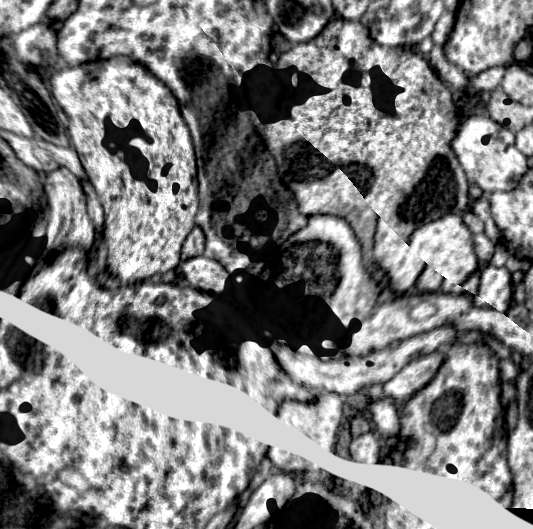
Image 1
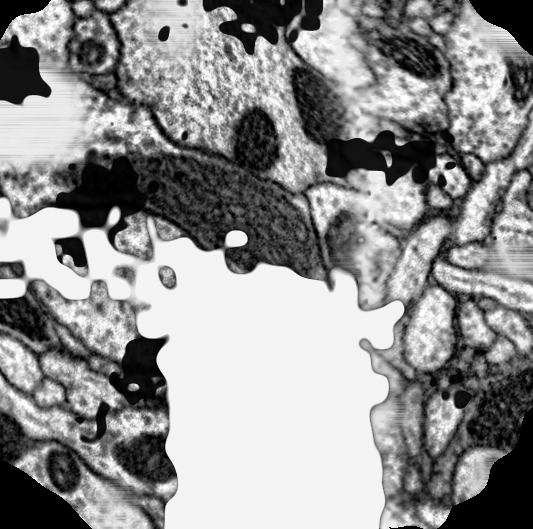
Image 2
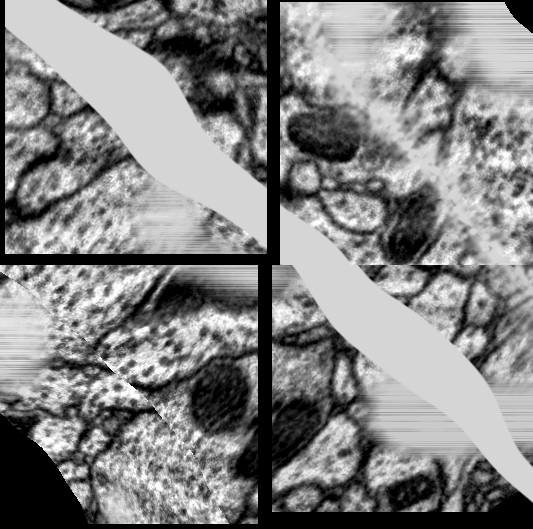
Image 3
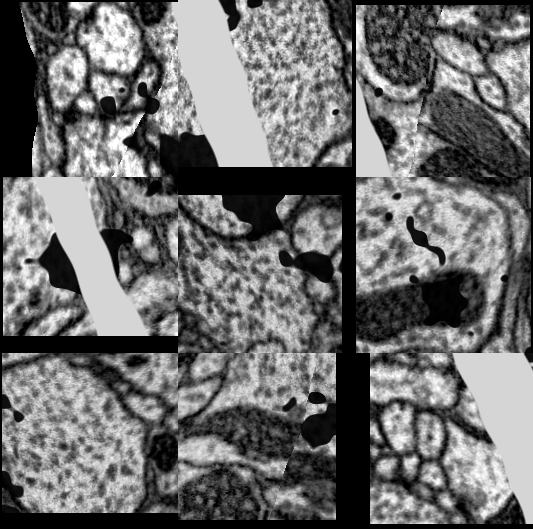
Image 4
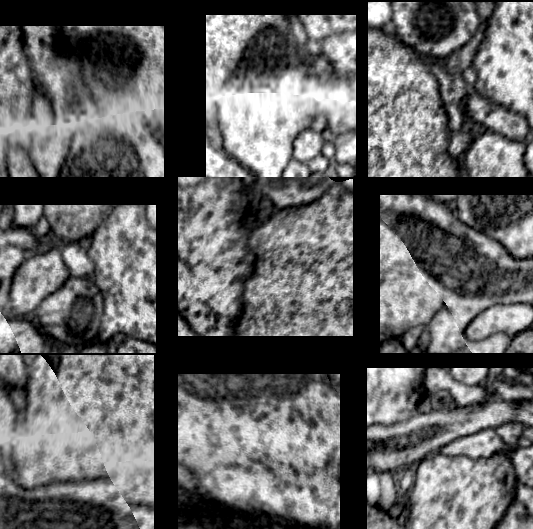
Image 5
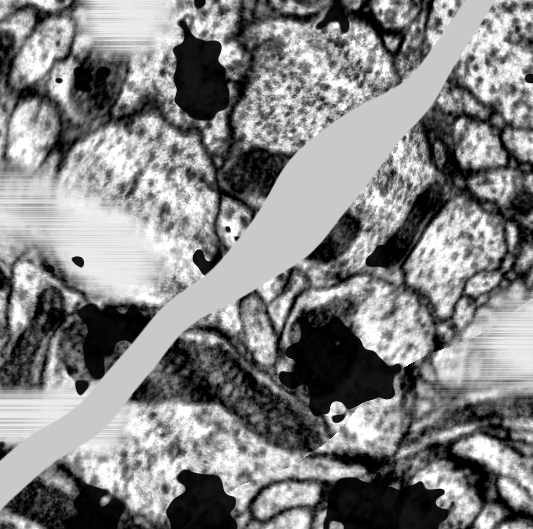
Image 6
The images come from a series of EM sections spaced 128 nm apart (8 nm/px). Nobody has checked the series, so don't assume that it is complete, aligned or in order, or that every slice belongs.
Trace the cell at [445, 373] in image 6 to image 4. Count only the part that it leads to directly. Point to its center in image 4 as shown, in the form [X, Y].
[396, 418]

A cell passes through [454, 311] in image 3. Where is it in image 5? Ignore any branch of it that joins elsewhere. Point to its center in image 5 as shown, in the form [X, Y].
[259, 119]

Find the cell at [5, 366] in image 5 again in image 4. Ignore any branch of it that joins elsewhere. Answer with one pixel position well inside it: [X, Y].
[150, 408]

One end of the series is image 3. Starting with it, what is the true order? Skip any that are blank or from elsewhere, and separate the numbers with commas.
3, 2, 1, 4, 5, 6

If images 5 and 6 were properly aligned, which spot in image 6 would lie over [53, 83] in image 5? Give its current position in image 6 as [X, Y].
[243, 192]

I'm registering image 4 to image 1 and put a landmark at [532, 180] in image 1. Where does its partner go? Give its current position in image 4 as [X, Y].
[61, 14]

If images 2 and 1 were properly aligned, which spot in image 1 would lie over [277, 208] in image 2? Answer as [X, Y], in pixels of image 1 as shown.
[282, 206]

